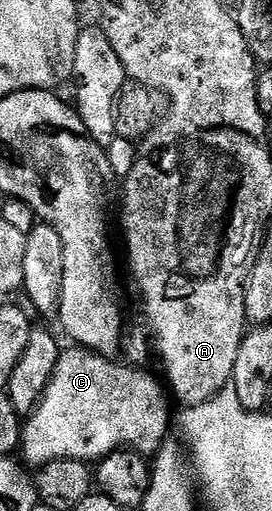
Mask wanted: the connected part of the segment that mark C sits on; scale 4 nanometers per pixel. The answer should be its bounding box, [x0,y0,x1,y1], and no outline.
[20,347,172,467]

